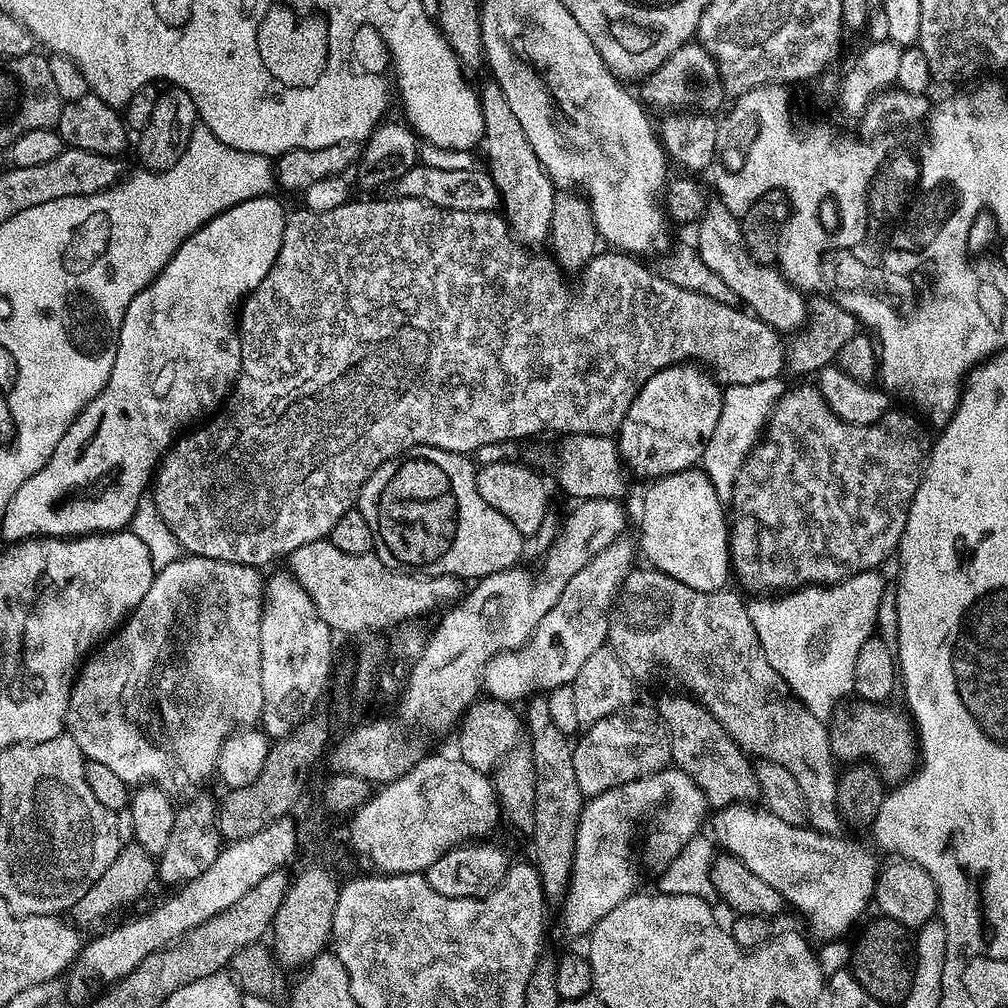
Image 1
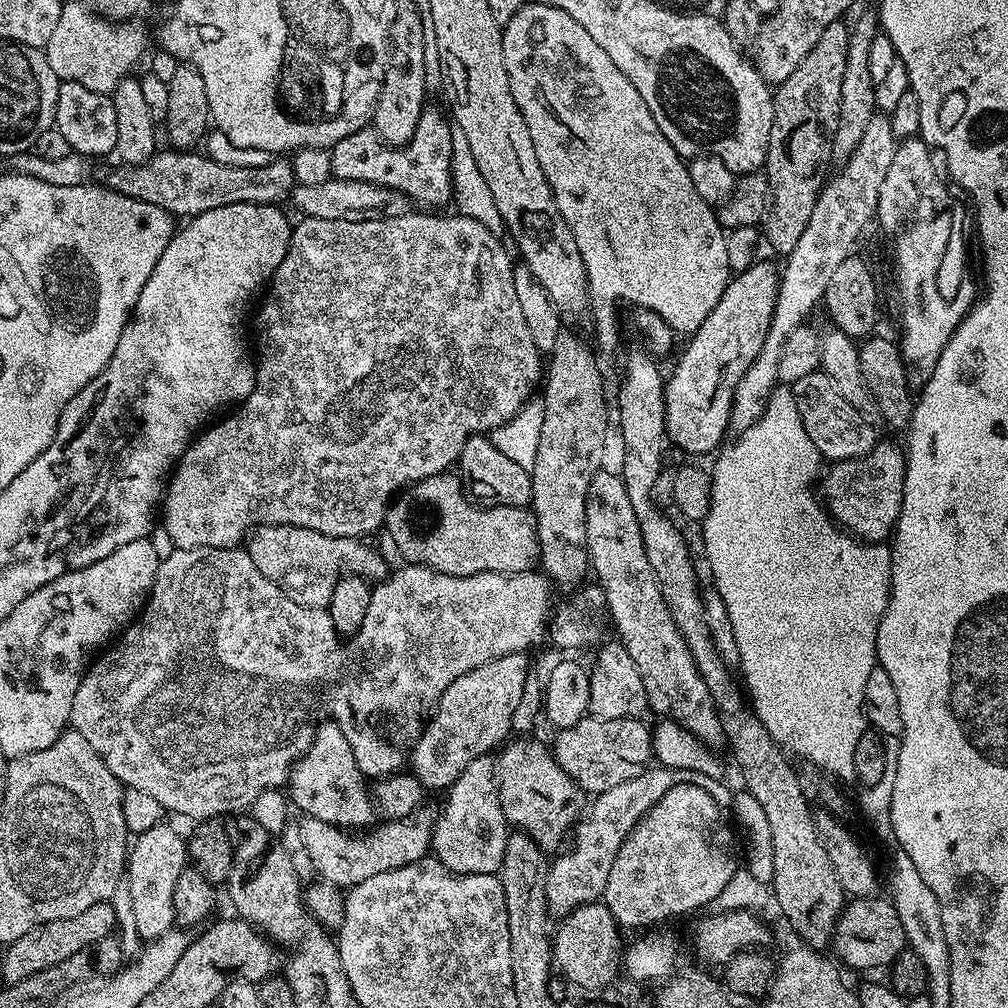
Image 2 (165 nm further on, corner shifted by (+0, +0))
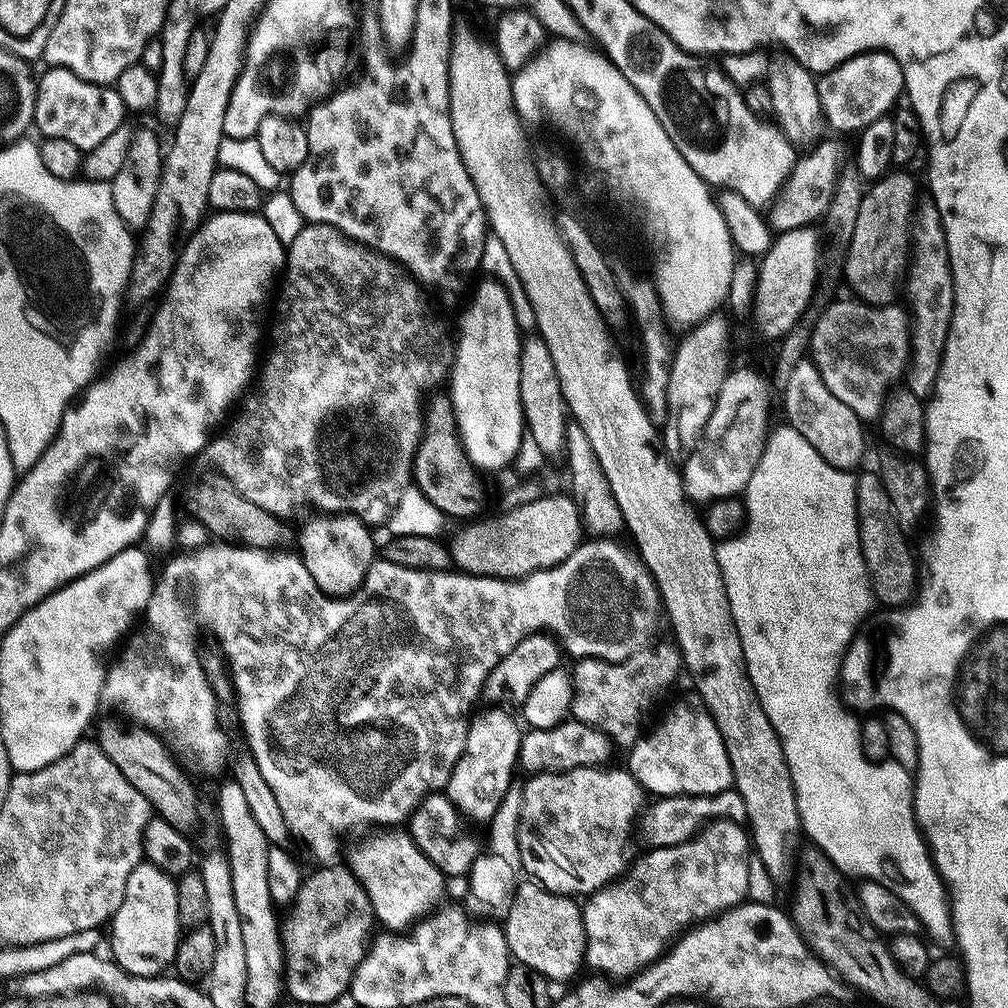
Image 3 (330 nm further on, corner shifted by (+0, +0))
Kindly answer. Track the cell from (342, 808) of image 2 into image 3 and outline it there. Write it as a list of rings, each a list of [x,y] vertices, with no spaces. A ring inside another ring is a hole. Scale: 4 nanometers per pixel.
[[[376,830],[369,840],[360,840],[348,852],[346,867],[366,890],[372,903],[372,914],[390,930],[404,930],[437,907],[444,892],[443,872],[418,850],[404,830]]]

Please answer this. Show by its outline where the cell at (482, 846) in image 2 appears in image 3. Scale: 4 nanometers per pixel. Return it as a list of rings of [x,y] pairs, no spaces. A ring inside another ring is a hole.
[[[488,706],[485,712],[477,711],[471,717],[464,753],[458,758],[448,779],[448,800],[465,821],[492,820],[494,810],[498,810],[502,798],[506,798],[506,790],[512,785],[512,771],[518,768],[522,724],[517,717],[516,721],[506,709],[500,707],[504,706]]]

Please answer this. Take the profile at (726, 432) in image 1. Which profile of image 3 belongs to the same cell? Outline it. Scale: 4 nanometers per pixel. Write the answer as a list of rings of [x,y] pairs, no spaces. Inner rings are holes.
[[[791,426],[783,427],[773,427],[769,431],[768,440],[762,450],[762,458],[758,466],[754,466],[754,474],[750,474],[750,482],[743,490],[742,501],[746,519],[742,530],[736,532],[735,535],[728,536],[727,539],[721,539],[716,546],[718,566],[722,570],[722,582],[726,586],[726,598],[730,598],[730,614],[734,618],[738,638],[742,642],[750,682],[758,694],[758,702],[762,702],[762,710],[766,710],[766,718],[770,718],[770,726],[774,726],[782,742],[786,766],[790,766],[790,778],[794,782],[794,794],[803,835],[808,835],[812,839],[809,841],[830,857],[838,871],[851,874],[857,868],[861,872],[859,874],[861,877],[876,880],[894,894],[898,894],[898,898],[902,898],[902,902],[906,902],[906,906],[910,906],[910,910],[920,919],[921,929],[925,933],[928,931],[927,939],[933,945],[936,943],[940,950],[948,950],[956,943],[952,925],[952,908],[948,904],[948,890],[944,886],[944,879],[940,877],[935,864],[932,863],[932,854],[928,850],[928,844],[924,841],[920,827],[916,824],[916,815],[912,809],[913,773],[891,758],[882,761],[881,764],[871,764],[864,757],[860,745],[860,720],[852,717],[855,715],[844,703],[838,691],[840,667],[844,654],[852,645],[853,638],[861,631],[860,623],[867,618],[868,611],[871,610],[872,604],[874,605],[874,589],[868,578],[868,567],[862,558],[862,546],[858,538],[856,476],[851,471],[830,466],[830,462],[826,462],[826,458],[822,458],[822,454],[818,454],[818,450],[814,450],[814,446],[810,446],[810,442],[806,442],[806,438],[798,434],[798,430],[794,430]]]

